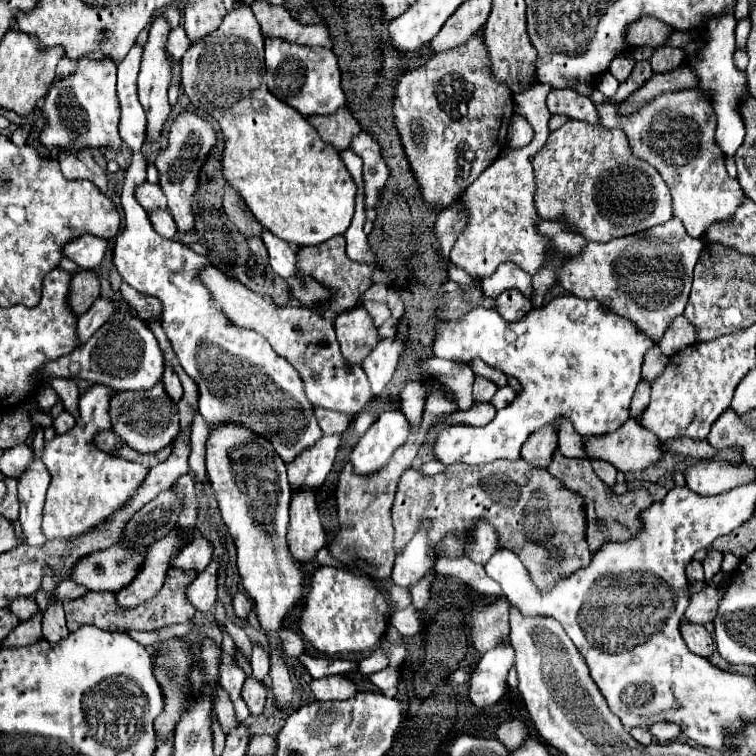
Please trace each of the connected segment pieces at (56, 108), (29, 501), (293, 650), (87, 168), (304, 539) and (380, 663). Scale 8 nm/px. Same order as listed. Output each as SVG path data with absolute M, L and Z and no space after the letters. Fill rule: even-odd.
M79 59L75 75L57 81L41 101L43 115L47 117L47 125L39 135L41 143L53 153L59 149L79 151L89 147L113 147L119 151L123 141L117 133L119 101L115 93L115 75L117 65L111 61Z
M33 459L27 471L19 477L19 503L21 503L19 523L25 533L27 545L45 545L47 541L47 537L41 533L41 513L49 481L51 481L49 471L39 459Z
M291 629L281 631L281 647L285 649L287 657L299 657L305 651L305 641L301 633L295 633Z
M59 153L57 163L67 179L87 179L93 181L103 193L107 191L107 177L103 169L93 161L91 153Z
M315 489L291 491L291 521L289 521L289 551L297 561L309 561L321 547L327 545L325 531L317 511Z
M376 647L372 652L372 655L358 661L358 672L367 677L371 673L375 673L384 669L389 665L388 653L385 653L384 649Z

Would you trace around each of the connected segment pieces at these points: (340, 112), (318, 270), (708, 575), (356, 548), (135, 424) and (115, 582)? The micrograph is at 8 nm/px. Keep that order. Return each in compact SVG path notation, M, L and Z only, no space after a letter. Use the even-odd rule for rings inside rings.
M341 107L331 115L311 115L307 121L319 131L321 139L333 145L337 151L347 149L351 139L361 133L361 125L349 107Z
M343 235L323 241L321 245L297 247L295 253L297 253L297 269L301 269L301 273L305 273L305 277L313 277L315 281L321 281L321 285L325 285L325 289L337 289L337 297L333 297L333 305L329 305L329 309L327 309L327 311L333 311L335 315L349 311L351 307L357 307L359 297L375 285L373 273L377 271L377 267L367 265L367 263L349 261L349 257L345 253L345 237Z
M711 549L709 555L707 555L707 559L703 561L703 569L705 569L705 581L709 583L721 571L721 553Z
M427 393L427 405L425 405L423 425L421 425L419 435L415 435L411 431L409 441L395 451L391 463L385 469L381 469L379 473L375 473L371 477L353 475L351 465L347 465L341 471L341 477L339 477L339 483L337 483L337 493L335 493L337 495L337 513L339 513L339 523L341 523L341 531L337 535L337 543L341 539L341 547L333 547L333 553L337 557L343 557L345 563L349 563L349 565L357 565L359 569L363 569L371 577L389 579L391 569L393 569L393 561L395 561L391 505L393 505L395 491L397 491L397 481L399 481L401 473L411 467L411 463L413 463L421 443L423 443L423 435L425 435L427 427L437 417L451 413L455 409L457 409L457 405L447 401L441 393ZM381 557L383 557L383 561L381 561Z
M157 383L153 389L143 391L117 391L109 403L111 431L117 433L131 449L139 453L155 453L165 449L179 433L177 405L169 401L163 383Z
M117 545L113 549L105 549L101 553L93 553L93 557L85 557L85 561L77 561L73 567L73 577L77 585L85 587L87 591L113 591L117 593L133 577L137 575L139 567L143 565L145 555L125 553Z

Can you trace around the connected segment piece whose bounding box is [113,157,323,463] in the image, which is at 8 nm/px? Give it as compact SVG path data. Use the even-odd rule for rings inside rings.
M133 157L125 169L121 191L125 227L115 239L113 263L117 271L125 283L163 303L161 327L179 365L199 387L199 413L205 417L209 429L221 425L221 421L247 425L259 437L269 439L285 463L291 463L303 449L323 437L297 371L271 349L263 335L235 327L223 313L211 307L209 291L197 281L199 269L209 265L209 261L173 239L157 235L149 213L135 199L137 185L145 181L147 161L145 157Z

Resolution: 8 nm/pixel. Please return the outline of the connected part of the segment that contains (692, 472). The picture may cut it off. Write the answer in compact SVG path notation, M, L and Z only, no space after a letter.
M701 459L685 469L687 487L703 497L725 493L737 485L755 481L755 469L737 461Z

